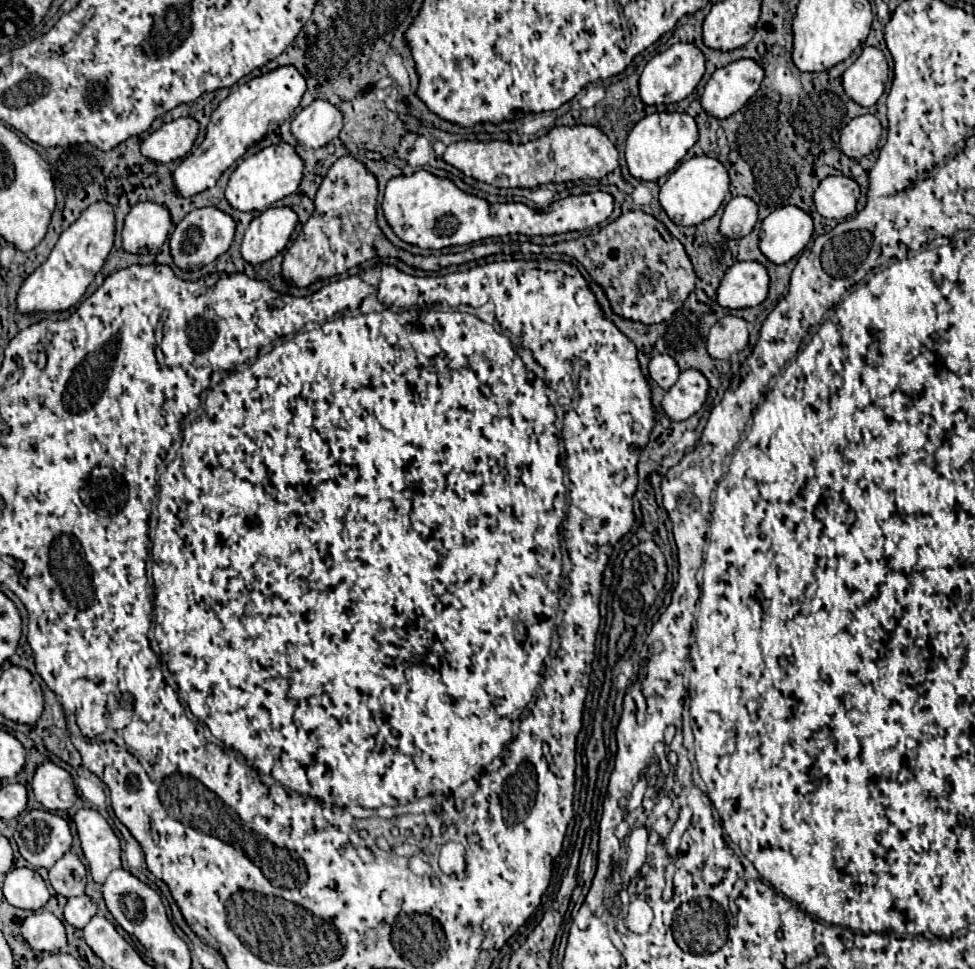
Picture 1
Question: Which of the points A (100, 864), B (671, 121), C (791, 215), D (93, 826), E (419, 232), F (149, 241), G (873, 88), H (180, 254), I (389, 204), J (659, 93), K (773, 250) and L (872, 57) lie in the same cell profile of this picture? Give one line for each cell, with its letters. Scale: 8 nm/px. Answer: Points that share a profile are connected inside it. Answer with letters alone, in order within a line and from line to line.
A D
B
C K
E I
F
G L
H
J

